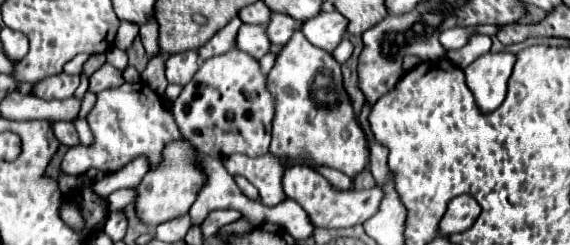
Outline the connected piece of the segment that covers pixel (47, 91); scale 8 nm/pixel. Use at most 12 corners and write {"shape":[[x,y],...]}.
{"shape":[[52,75],[34,87],[46,101],[68,99],[80,85],[80,75]]}

